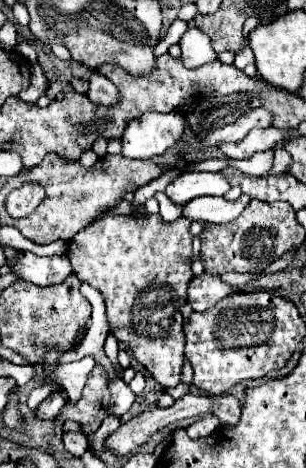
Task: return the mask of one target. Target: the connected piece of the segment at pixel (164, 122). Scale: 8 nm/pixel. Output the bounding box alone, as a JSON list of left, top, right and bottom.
[120,112,186,160]

